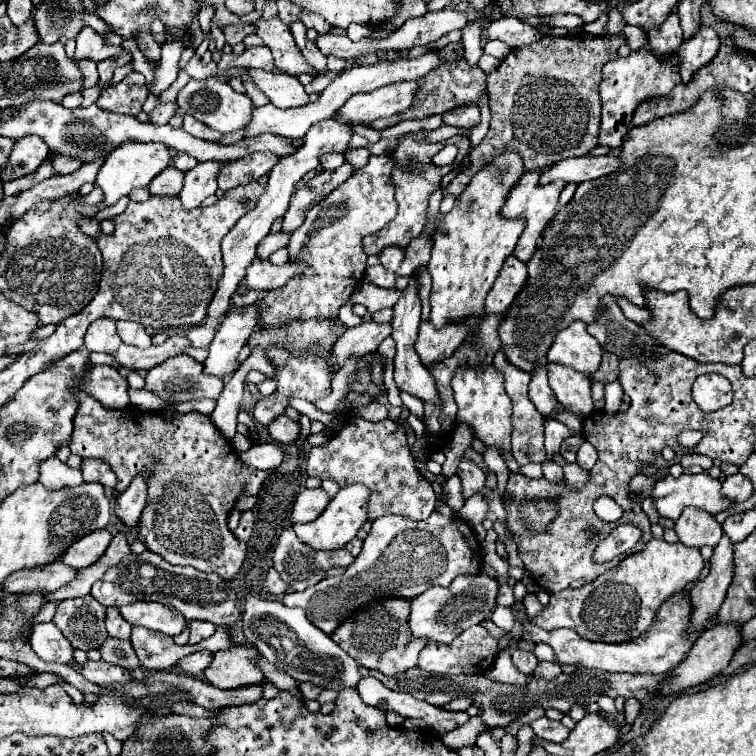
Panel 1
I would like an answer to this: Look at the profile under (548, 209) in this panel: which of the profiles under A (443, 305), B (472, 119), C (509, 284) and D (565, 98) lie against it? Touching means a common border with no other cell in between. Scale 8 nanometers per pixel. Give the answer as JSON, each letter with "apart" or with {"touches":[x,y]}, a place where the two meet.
{"A":{"touches":[516,217]},"B":"apart","C":{"touches":[519,258]},"D":{"touches":[534,169]}}

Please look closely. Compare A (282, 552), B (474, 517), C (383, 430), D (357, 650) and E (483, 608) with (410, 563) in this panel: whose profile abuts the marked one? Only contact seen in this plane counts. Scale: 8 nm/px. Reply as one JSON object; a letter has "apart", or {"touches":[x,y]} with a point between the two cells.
{"A":{"touches":[309,586]},"B":{"touches":[464,520]},"C":{"touches":[404,516]},"D":{"touches":[368,603]},"E":{"touches":[446,585]}}

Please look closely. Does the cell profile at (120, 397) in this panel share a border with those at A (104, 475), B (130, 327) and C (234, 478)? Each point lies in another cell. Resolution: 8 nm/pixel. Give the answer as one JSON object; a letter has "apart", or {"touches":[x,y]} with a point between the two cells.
{"A":"apart","B":"apart","C":{"touches":[100,402]}}

